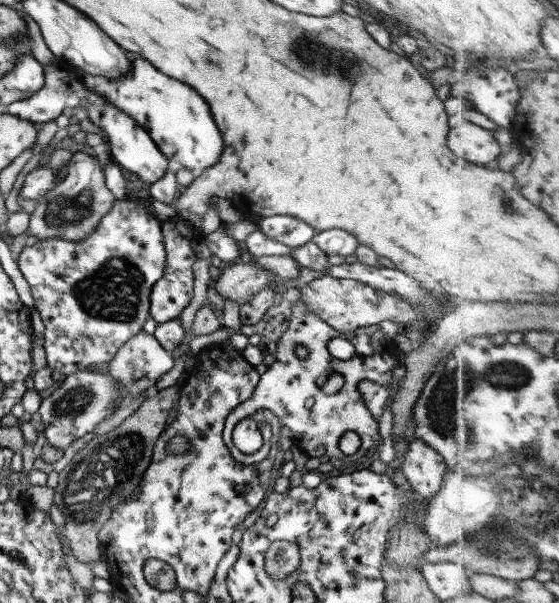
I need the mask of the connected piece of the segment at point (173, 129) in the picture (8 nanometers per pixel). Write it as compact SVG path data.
M132 55L132 59L126 74L116 80L81 74L80 81L143 127L165 159L176 161L194 178L198 177L219 160L223 150L208 104L188 85L163 75L144 58Z

